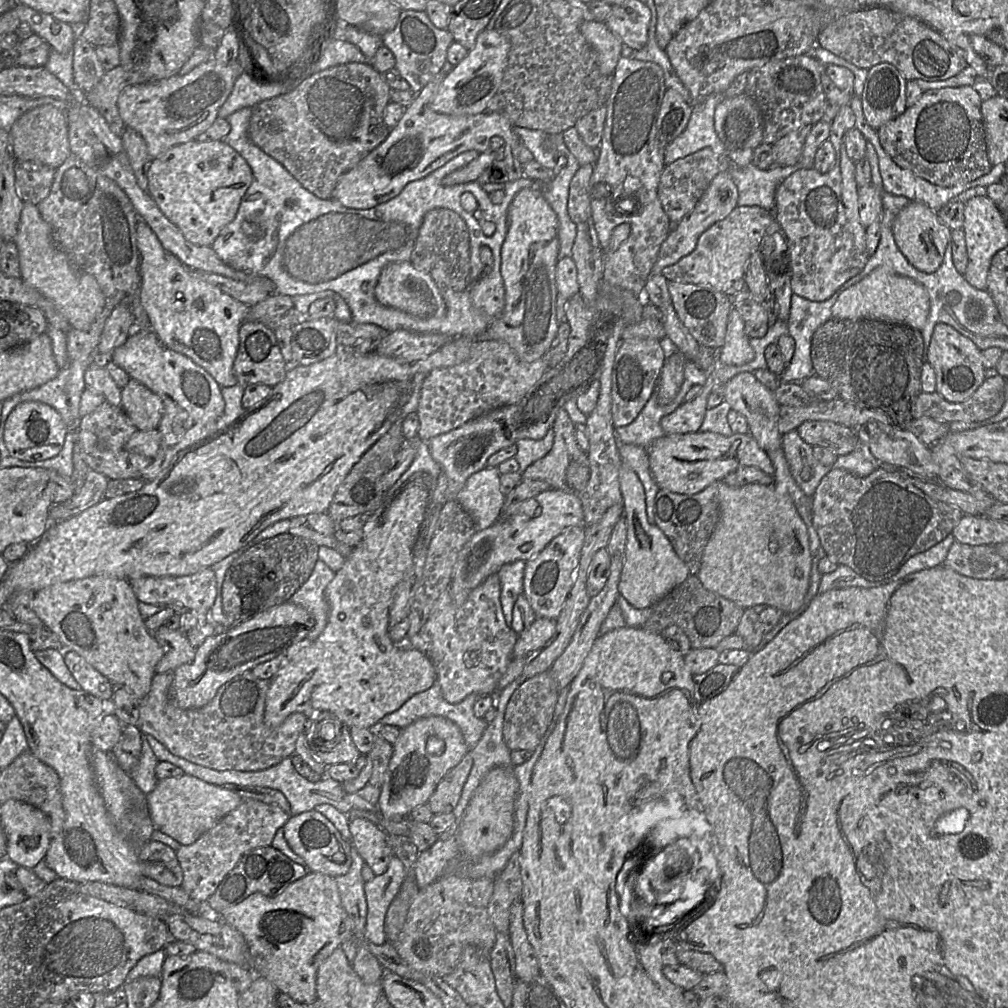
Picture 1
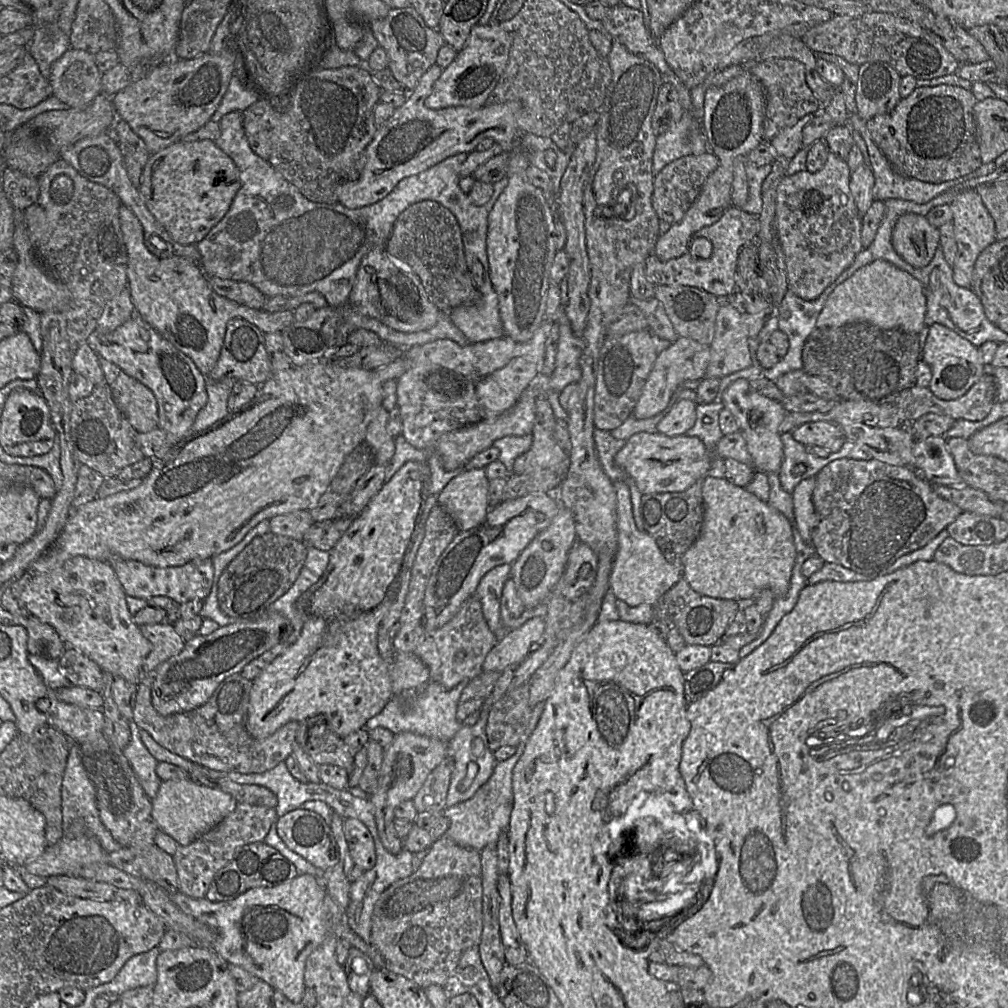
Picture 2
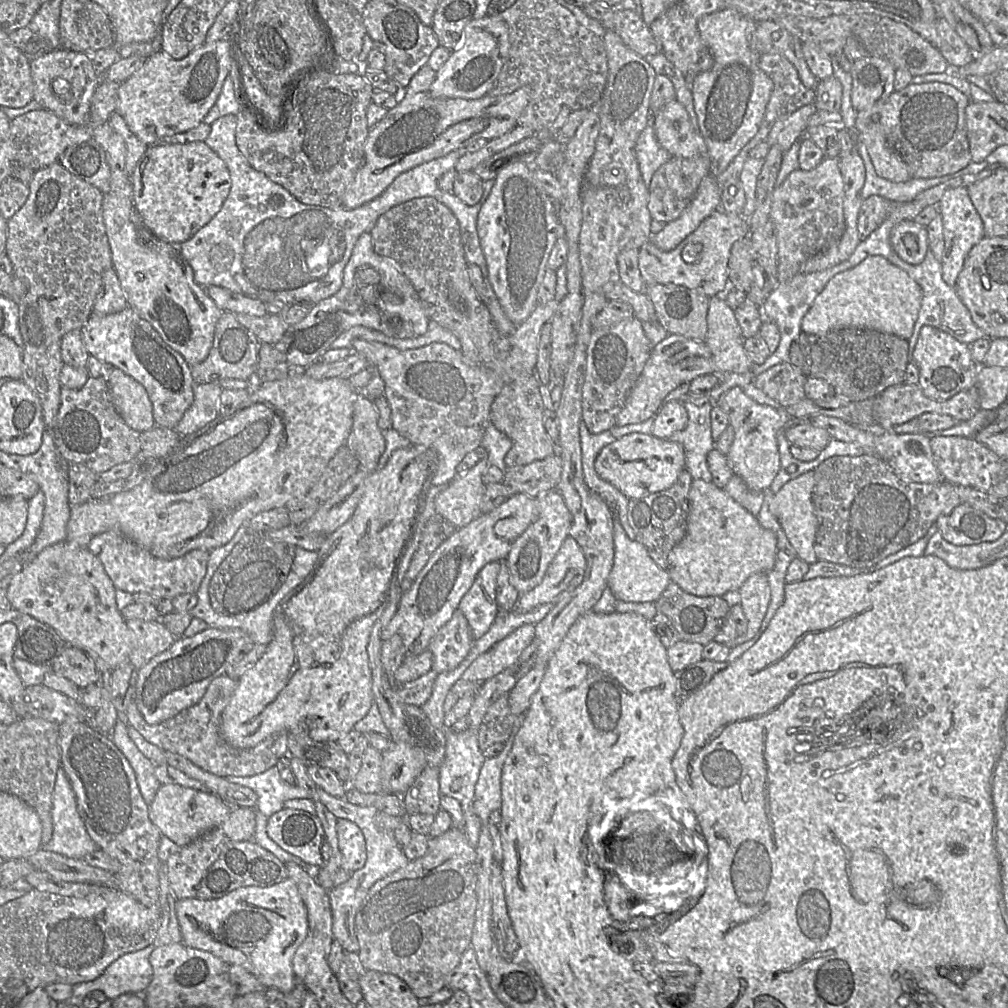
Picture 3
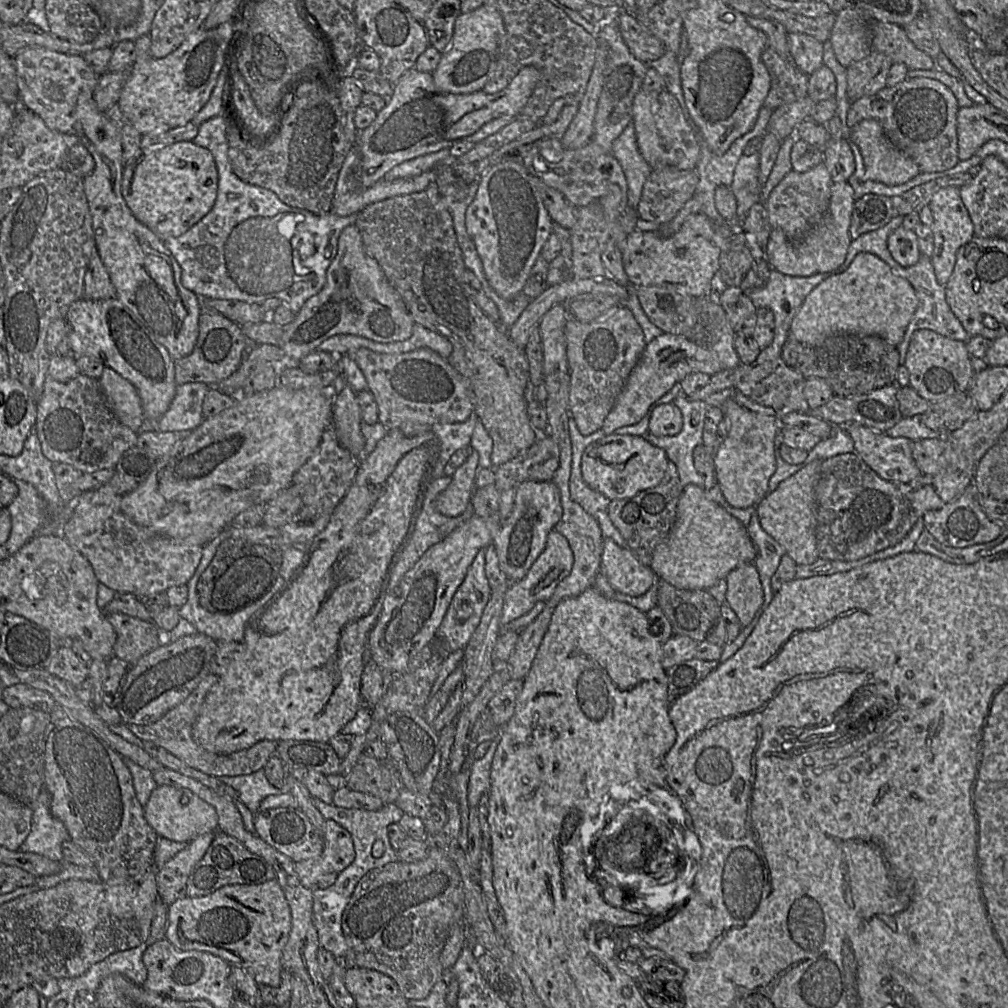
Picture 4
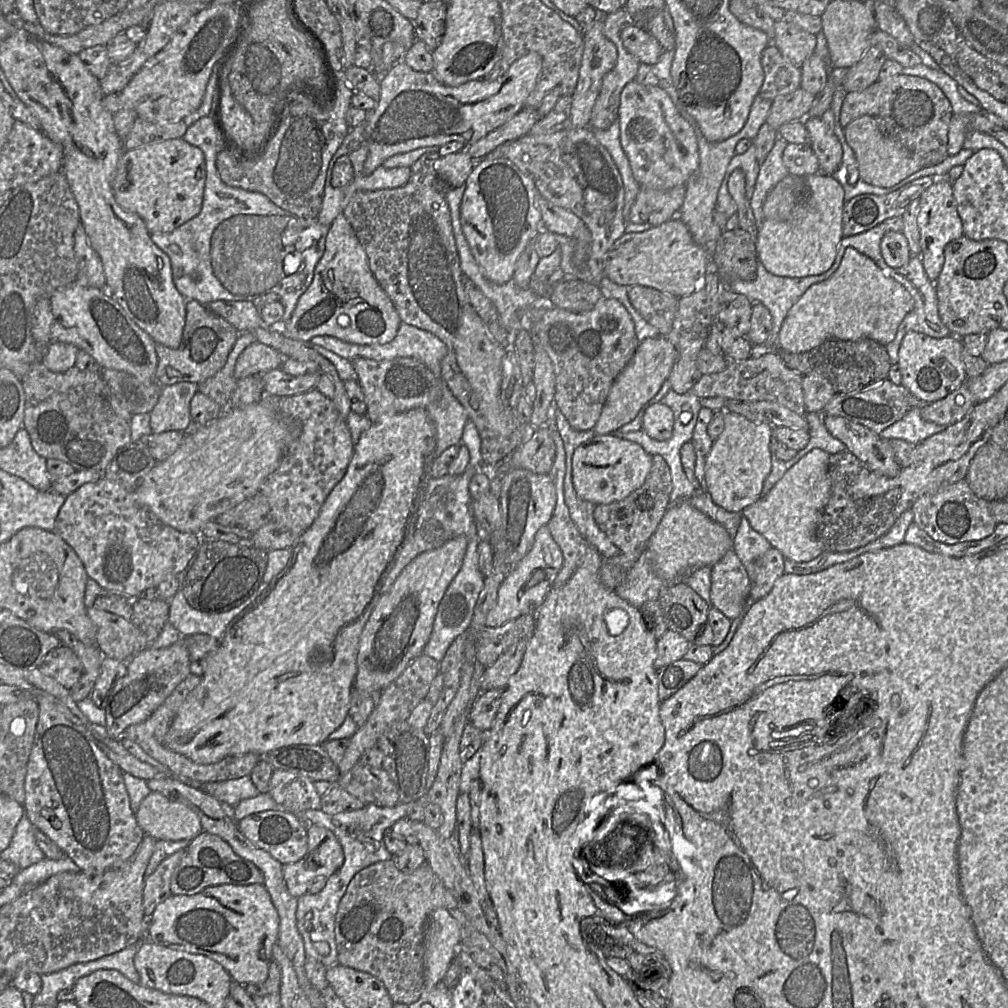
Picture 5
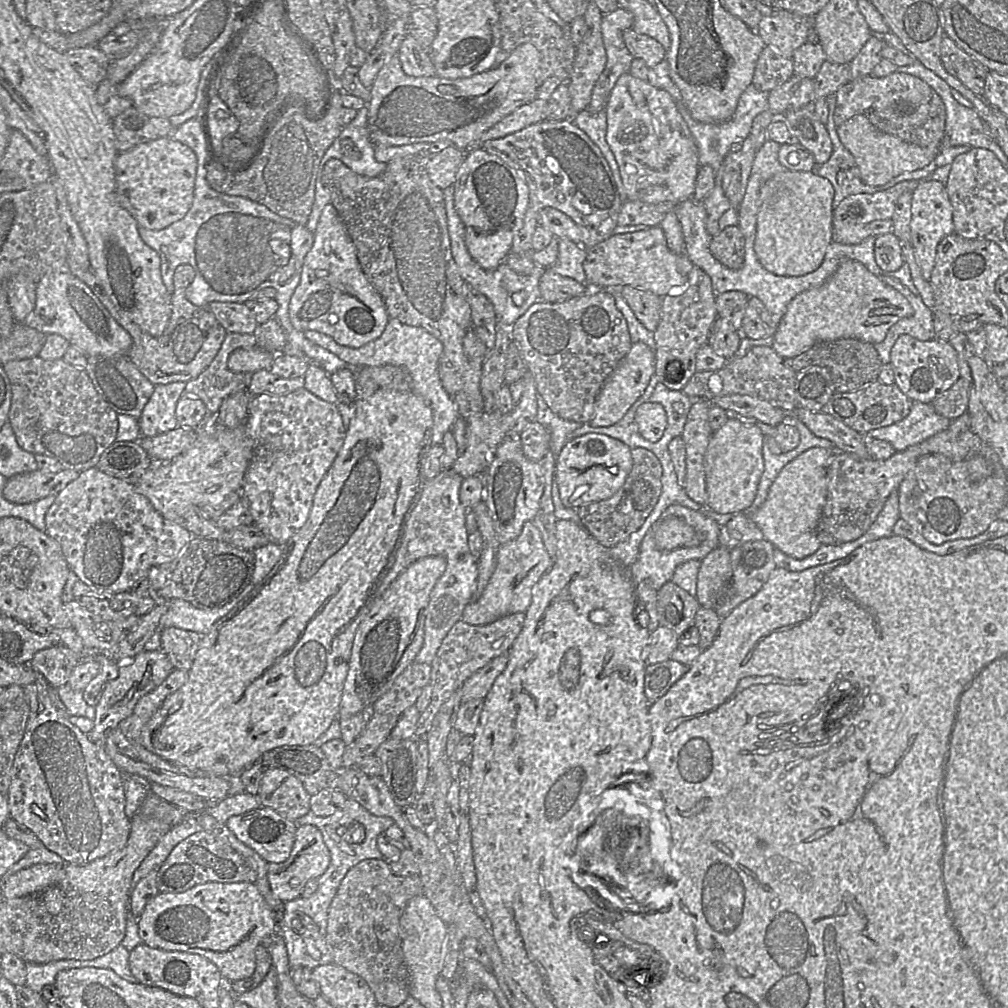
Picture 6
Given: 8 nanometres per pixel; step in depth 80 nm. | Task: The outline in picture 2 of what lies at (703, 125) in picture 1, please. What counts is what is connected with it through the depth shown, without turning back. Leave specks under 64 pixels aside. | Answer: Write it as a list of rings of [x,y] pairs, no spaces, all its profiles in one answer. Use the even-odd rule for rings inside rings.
[[[699,85],[691,89],[691,112],[686,111],[677,124],[656,136],[652,166],[655,175],[680,157],[711,152],[707,135],[699,123],[704,116],[704,97],[707,88],[708,85]]]

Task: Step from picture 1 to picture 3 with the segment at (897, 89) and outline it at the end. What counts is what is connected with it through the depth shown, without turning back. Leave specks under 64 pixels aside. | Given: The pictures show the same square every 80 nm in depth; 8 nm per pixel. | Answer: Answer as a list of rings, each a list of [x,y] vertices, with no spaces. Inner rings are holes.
[[[866,56],[852,63],[851,101],[857,112],[870,108],[895,91],[895,70],[890,62],[874,56]]]

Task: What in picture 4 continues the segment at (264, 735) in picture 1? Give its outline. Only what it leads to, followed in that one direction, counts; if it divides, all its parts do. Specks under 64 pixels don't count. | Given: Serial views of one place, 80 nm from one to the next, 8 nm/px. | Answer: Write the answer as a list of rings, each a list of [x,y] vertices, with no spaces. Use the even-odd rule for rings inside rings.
[[[209,674],[197,688],[179,705],[151,724],[131,724],[130,730],[143,741],[151,741],[184,761],[188,766],[208,775],[219,777],[248,775],[264,769],[268,760],[275,755],[278,742],[263,740],[252,747],[230,754],[216,754],[204,749],[193,737],[193,726],[199,716],[207,693],[217,683],[218,676]]]

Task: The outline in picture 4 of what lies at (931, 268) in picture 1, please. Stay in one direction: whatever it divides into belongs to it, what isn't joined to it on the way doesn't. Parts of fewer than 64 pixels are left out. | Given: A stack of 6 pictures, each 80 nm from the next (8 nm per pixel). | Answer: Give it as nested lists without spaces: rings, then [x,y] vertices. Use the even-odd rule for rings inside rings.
[[[903,226],[891,232],[887,247],[893,259],[903,267],[913,266],[921,257],[916,233]]]

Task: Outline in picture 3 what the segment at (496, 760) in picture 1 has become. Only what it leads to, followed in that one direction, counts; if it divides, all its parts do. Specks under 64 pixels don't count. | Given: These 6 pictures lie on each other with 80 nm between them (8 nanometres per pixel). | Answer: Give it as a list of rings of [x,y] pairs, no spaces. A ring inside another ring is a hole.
[[[478,728],[466,729],[461,732],[454,732],[451,730],[445,731],[446,737],[446,751],[444,762],[440,766],[439,784],[442,795],[452,797],[458,800],[461,804],[464,815],[463,831],[472,846],[476,846],[481,827],[481,820],[473,810],[473,799],[475,794],[475,786],[479,778],[480,769],[486,760],[482,753],[482,749],[478,744]],[[457,778],[462,778],[465,782],[464,786],[458,790],[453,791],[452,785]]]

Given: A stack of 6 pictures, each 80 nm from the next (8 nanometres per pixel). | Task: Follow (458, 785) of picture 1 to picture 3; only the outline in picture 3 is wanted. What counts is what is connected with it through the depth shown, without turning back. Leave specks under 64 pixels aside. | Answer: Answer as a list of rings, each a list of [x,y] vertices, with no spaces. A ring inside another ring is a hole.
[[[426,767],[401,796],[409,814],[437,814],[441,809],[440,767]]]

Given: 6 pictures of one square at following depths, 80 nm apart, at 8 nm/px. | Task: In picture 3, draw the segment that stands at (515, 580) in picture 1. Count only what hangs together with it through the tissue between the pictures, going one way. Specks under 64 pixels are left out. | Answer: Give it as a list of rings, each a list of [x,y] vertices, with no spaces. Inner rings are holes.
[[[500,562],[486,564],[459,603],[458,610],[467,618],[474,640],[490,630],[499,613],[496,583],[500,568]]]

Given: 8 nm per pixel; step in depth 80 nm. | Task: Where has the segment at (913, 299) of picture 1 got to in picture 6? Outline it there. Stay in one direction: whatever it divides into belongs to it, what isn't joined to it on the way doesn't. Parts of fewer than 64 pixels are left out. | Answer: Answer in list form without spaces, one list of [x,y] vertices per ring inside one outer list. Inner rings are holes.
[[[848,259],[840,263],[833,275],[821,286],[797,295],[773,334],[772,349],[783,359],[794,358],[817,343],[838,339],[858,339],[871,344],[882,342],[890,327],[913,315],[910,302],[893,287],[881,281],[861,262]]]

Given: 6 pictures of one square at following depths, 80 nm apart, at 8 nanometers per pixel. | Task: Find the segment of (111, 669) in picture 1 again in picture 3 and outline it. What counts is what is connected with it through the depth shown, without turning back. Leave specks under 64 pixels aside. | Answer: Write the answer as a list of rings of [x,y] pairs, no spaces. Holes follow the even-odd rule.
[[[64,542],[44,548],[17,570],[7,589],[11,607],[54,628],[68,645],[85,652],[91,659],[102,659],[111,668],[129,663],[135,637],[117,607],[116,588],[100,560],[86,547]]]

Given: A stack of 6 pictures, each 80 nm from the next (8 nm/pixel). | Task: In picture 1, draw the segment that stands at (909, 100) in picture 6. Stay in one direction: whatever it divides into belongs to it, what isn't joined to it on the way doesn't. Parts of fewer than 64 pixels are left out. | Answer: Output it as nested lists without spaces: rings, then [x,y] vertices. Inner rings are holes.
[[[971,86],[927,90],[913,106],[877,130],[880,144],[900,168],[932,184],[951,187],[977,180],[994,166],[988,157],[982,102]]]

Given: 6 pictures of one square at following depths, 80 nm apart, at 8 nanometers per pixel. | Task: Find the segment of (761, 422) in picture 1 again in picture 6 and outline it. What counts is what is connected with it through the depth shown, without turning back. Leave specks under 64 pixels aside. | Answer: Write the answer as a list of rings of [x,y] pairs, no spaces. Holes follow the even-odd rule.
[[[732,417],[711,434],[705,453],[707,508],[722,515],[745,513],[750,508],[764,471],[764,436],[754,420]]]

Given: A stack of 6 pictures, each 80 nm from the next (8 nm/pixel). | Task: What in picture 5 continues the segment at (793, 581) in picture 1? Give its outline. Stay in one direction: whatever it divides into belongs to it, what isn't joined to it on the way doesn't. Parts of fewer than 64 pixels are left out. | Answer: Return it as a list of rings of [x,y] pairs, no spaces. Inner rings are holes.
[[[688,501],[678,503],[667,510],[647,545],[655,574],[672,583],[682,581],[695,569],[712,567],[729,550],[733,550],[732,547],[733,537],[729,532]]]

